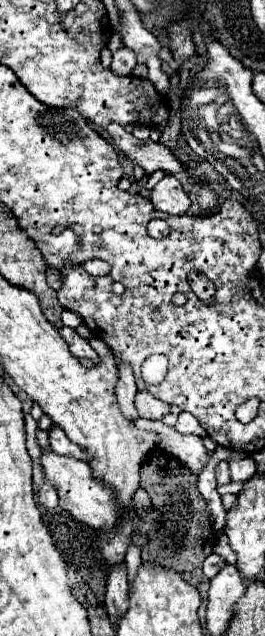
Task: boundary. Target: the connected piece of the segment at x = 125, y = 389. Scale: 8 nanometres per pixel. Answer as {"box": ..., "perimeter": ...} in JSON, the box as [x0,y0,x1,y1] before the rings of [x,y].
{"box":[116,362,138,420],"perimeter":[[[116,362],[118,366],[118,384],[116,384],[116,396],[118,396],[118,404],[122,414],[132,420],[138,416],[136,408],[134,408],[134,396],[138,392],[136,384],[134,384],[134,372],[132,366],[128,362]]]}

